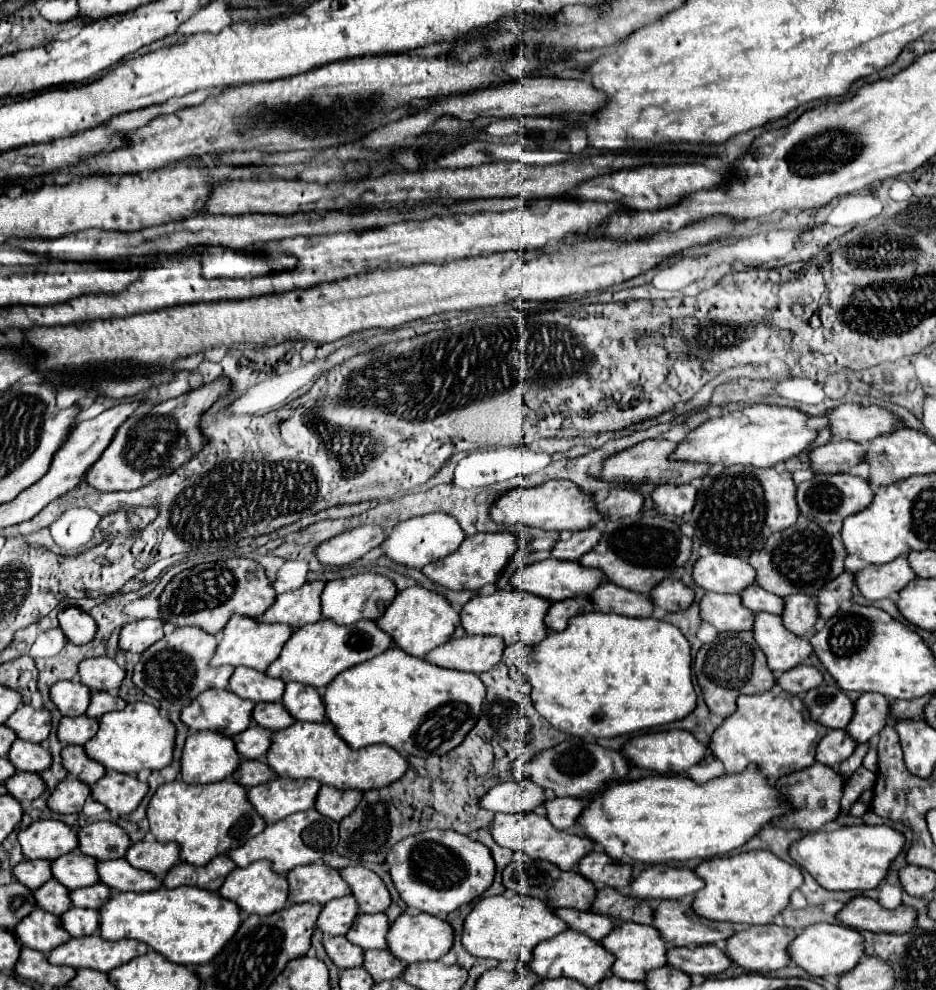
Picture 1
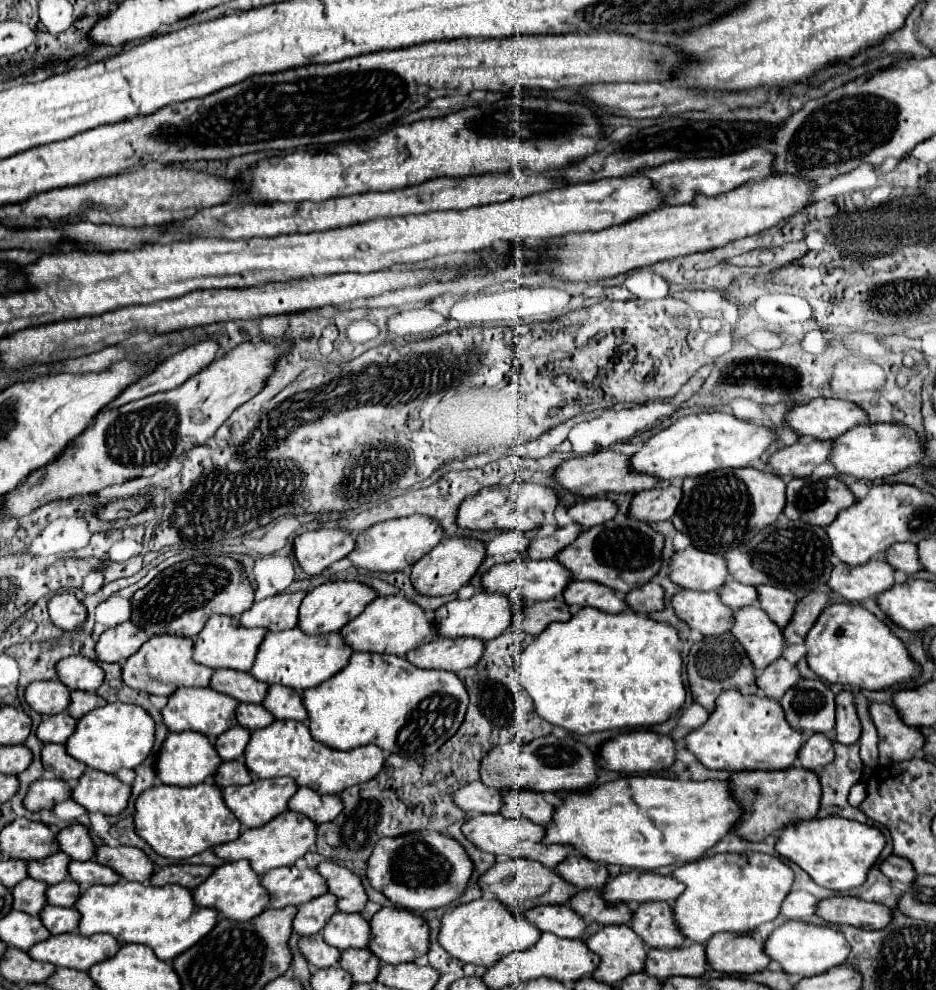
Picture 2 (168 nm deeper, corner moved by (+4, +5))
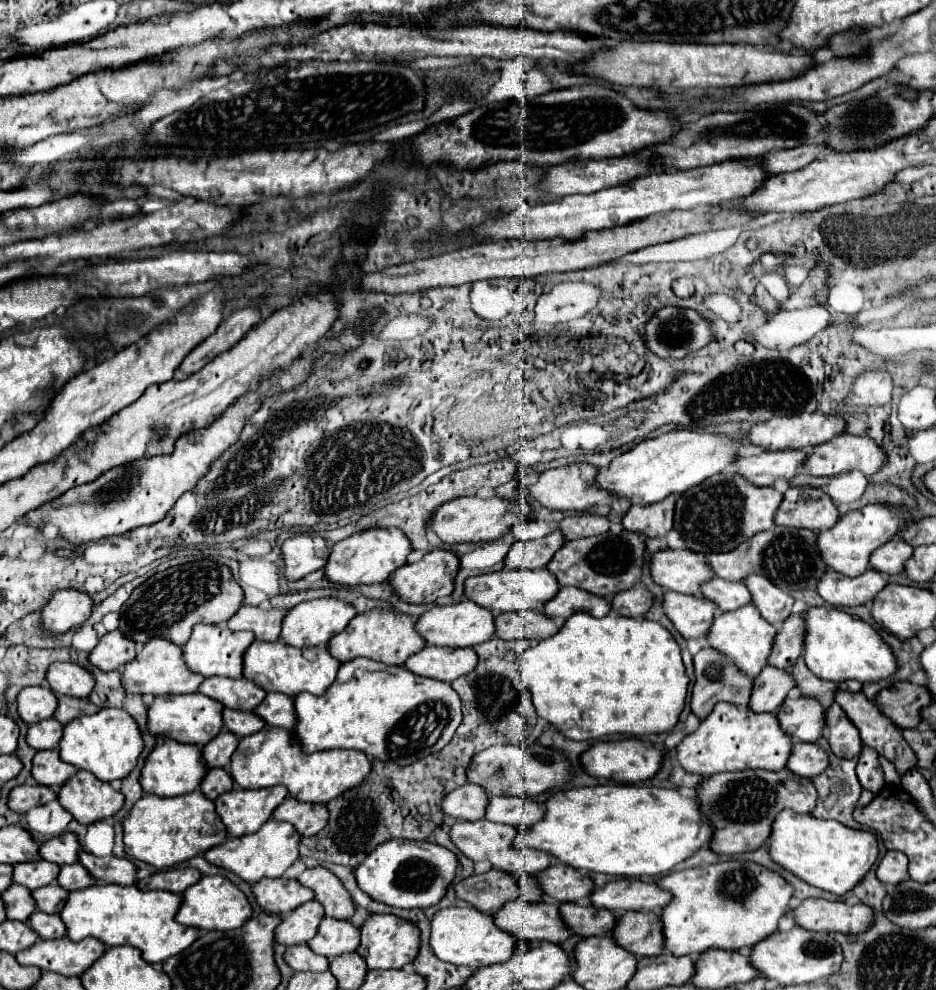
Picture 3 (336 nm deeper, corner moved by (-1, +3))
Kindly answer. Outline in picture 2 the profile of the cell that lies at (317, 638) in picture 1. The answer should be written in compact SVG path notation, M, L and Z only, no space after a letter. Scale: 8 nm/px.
M300 628L284 632L268 632L256 654L252 676L268 684L284 684L294 690L306 690L332 678L336 672L348 666L352 648L346 644L340 632L328 632L324 636L308 636Z

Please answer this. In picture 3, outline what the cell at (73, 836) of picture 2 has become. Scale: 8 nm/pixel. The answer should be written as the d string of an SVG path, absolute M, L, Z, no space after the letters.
M71 832L55 836L39 846L41 860L47 860L47 862L53 862L59 866L61 864L75 864L77 852L79 852L79 842L77 842L77 836Z

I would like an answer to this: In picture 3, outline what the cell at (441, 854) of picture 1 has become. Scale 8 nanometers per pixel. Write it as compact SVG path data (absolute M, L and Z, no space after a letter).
M389 840L379 844L359 864L359 868L355 868L355 878L357 886L377 902L395 908L429 908L445 896L445 890L453 882L457 870L459 862L455 854L439 844Z

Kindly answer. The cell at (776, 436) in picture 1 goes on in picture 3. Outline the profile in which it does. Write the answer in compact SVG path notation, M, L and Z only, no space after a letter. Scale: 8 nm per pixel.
M675 430L661 434L651 440L639 442L629 452L613 458L609 466L599 470L595 484L615 498L621 500L639 500L639 505L649 506L661 502L669 494L683 494L691 486L701 484L705 478L725 470L739 456L739 444L727 436L715 436L707 432L693 430Z

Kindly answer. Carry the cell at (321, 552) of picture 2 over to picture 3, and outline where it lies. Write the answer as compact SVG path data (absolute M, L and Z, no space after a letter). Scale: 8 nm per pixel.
M295 534L281 546L281 558L285 564L287 580L301 580L305 574L311 574L325 566L329 556L329 546L321 536Z

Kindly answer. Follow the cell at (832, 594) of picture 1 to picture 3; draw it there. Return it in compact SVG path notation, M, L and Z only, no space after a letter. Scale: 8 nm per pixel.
M791 614L783 622L783 628L777 632L773 650L769 654L769 666L781 668L781 670L793 666L803 650L803 634L805 634L803 616Z

